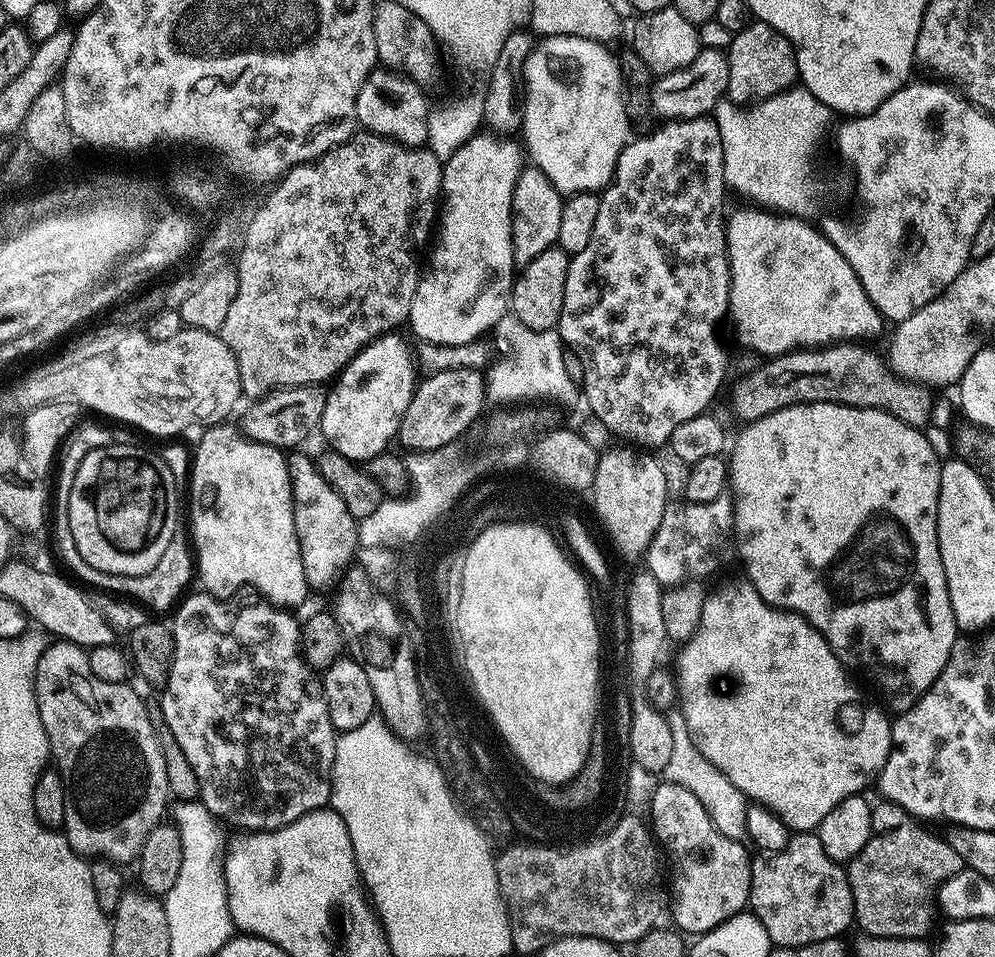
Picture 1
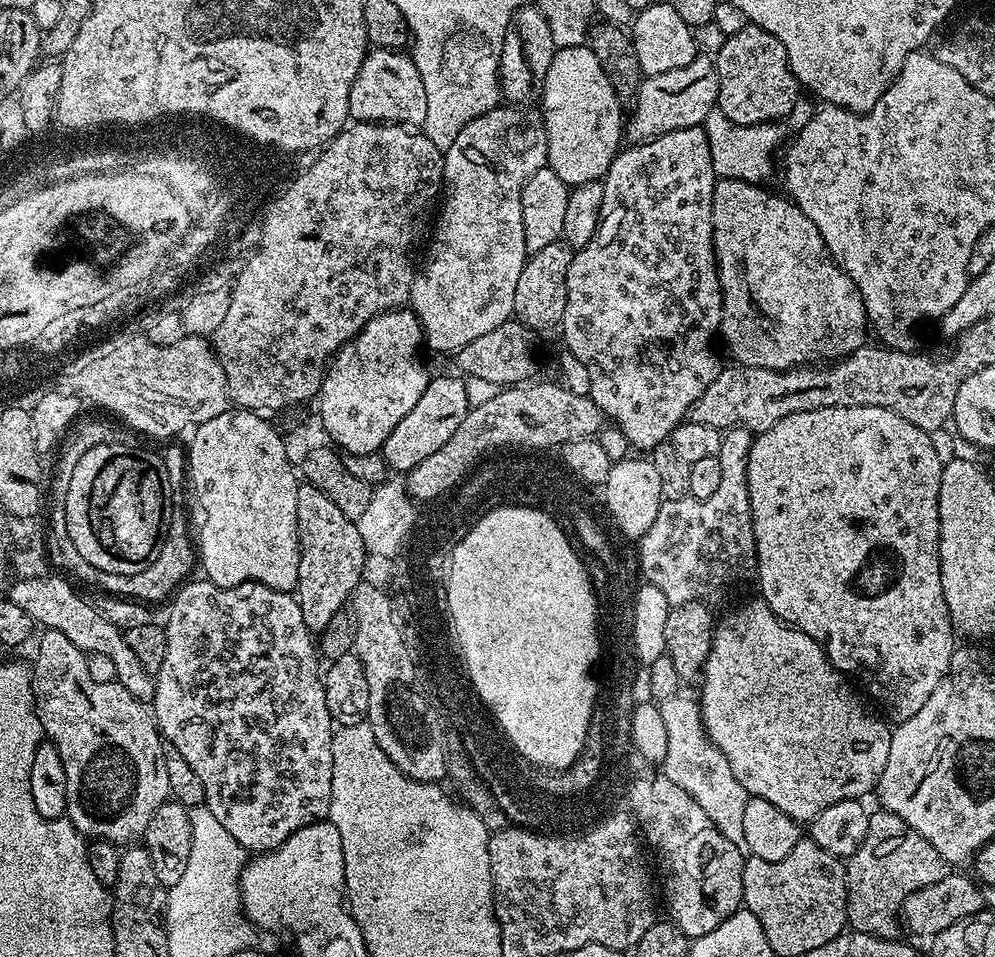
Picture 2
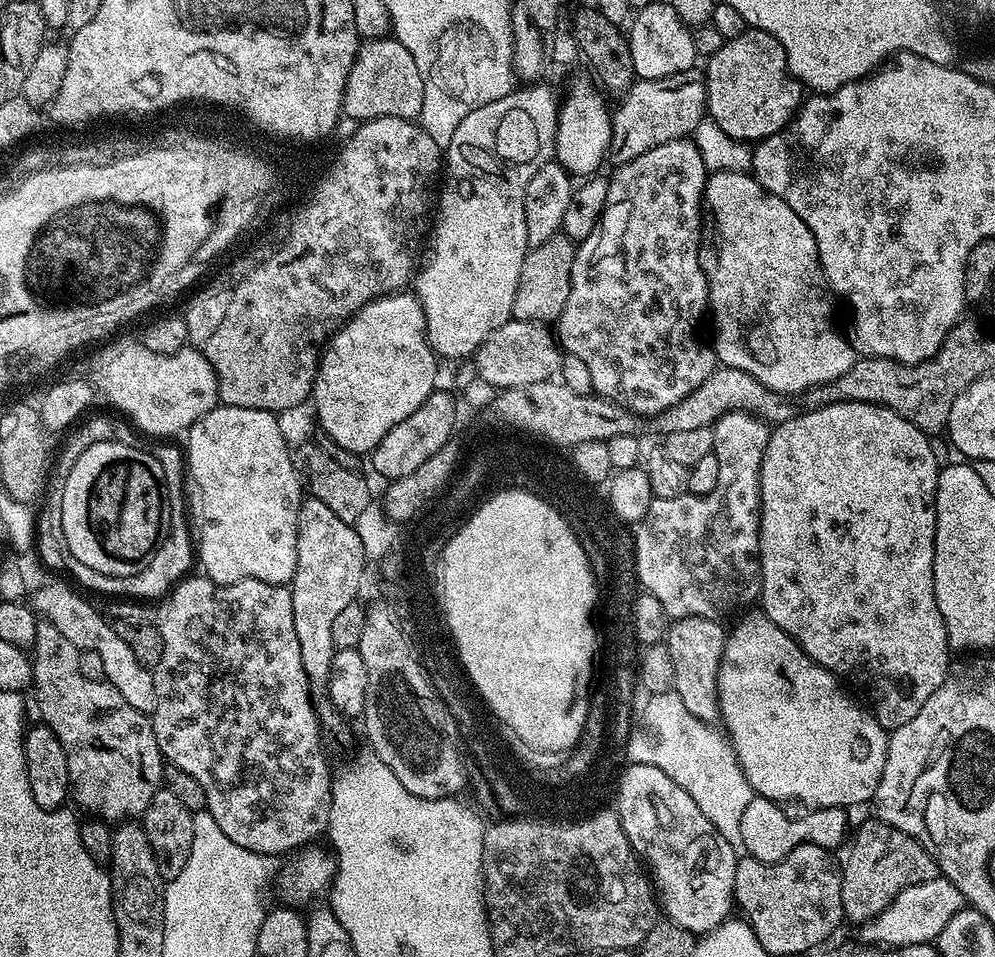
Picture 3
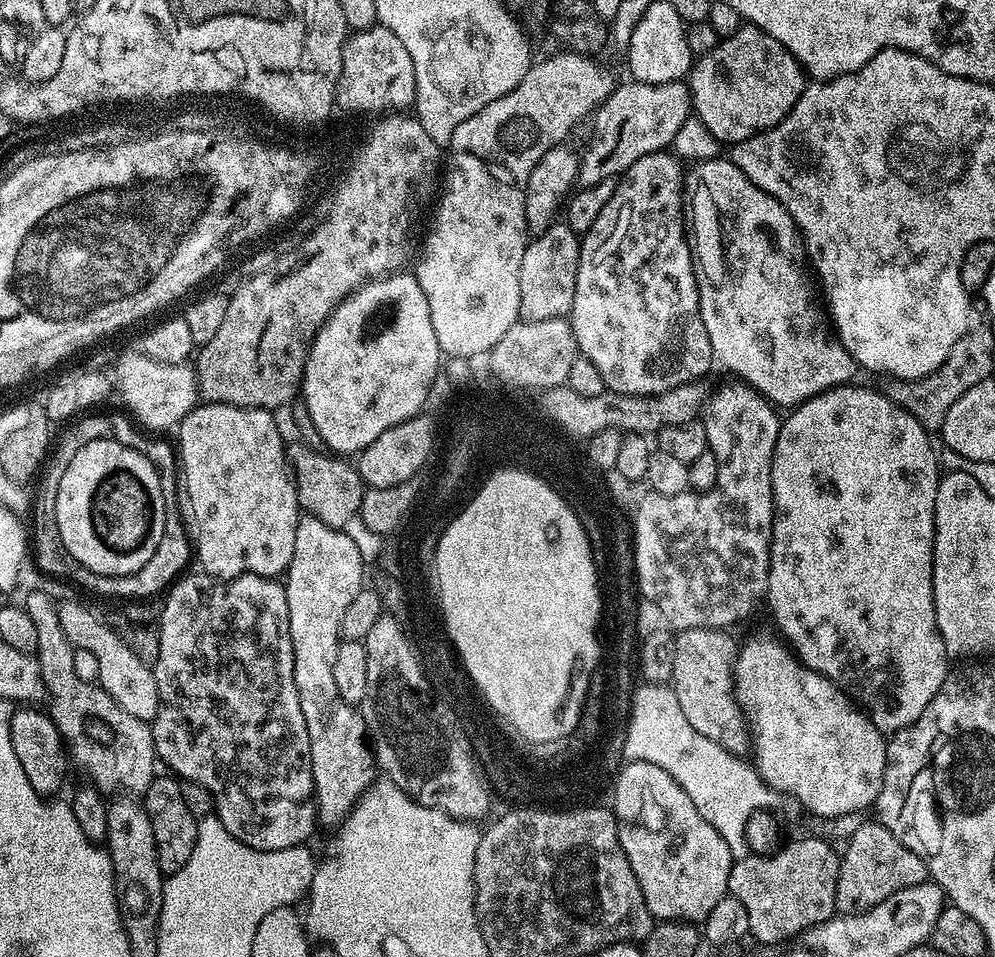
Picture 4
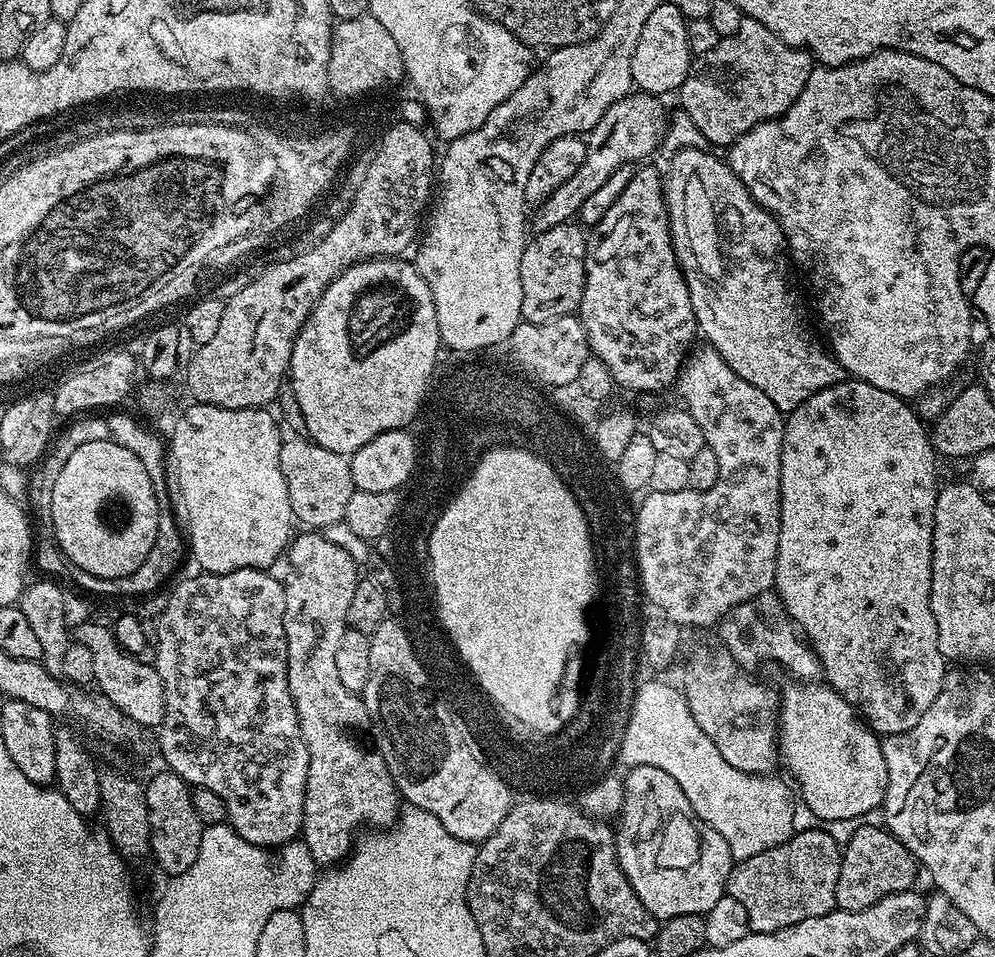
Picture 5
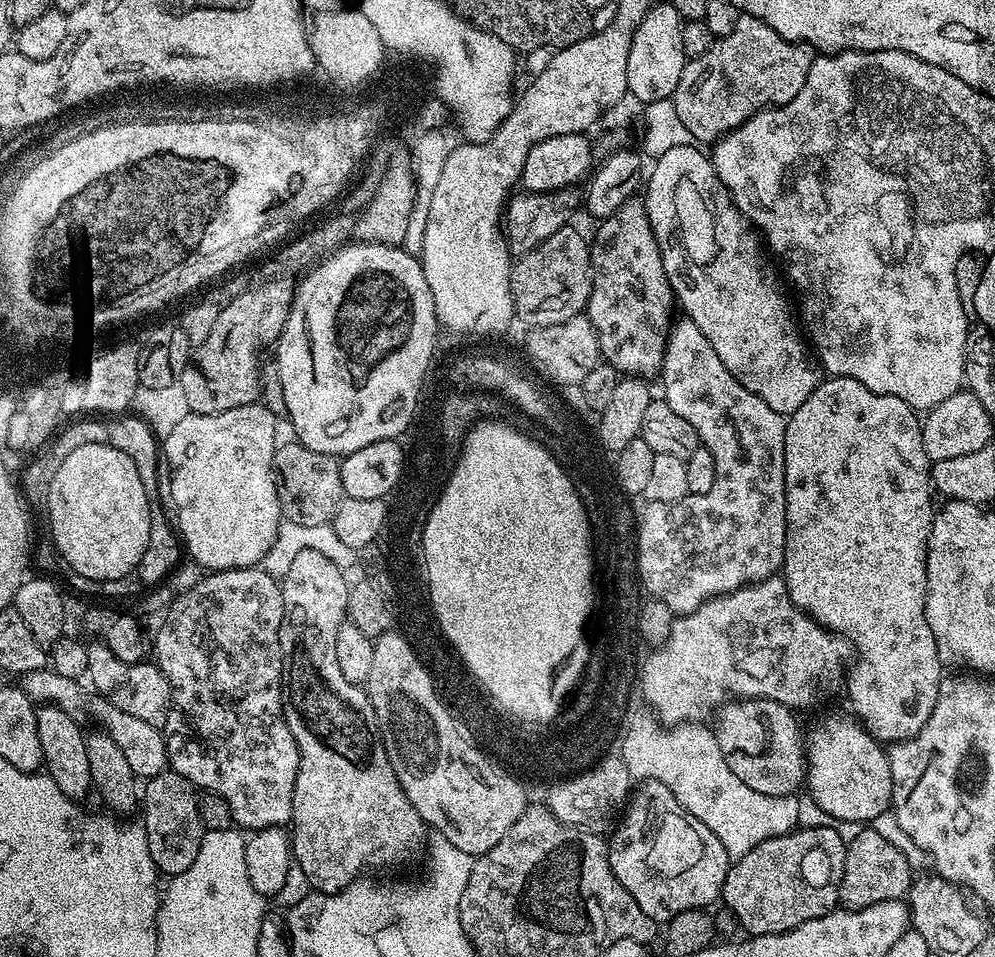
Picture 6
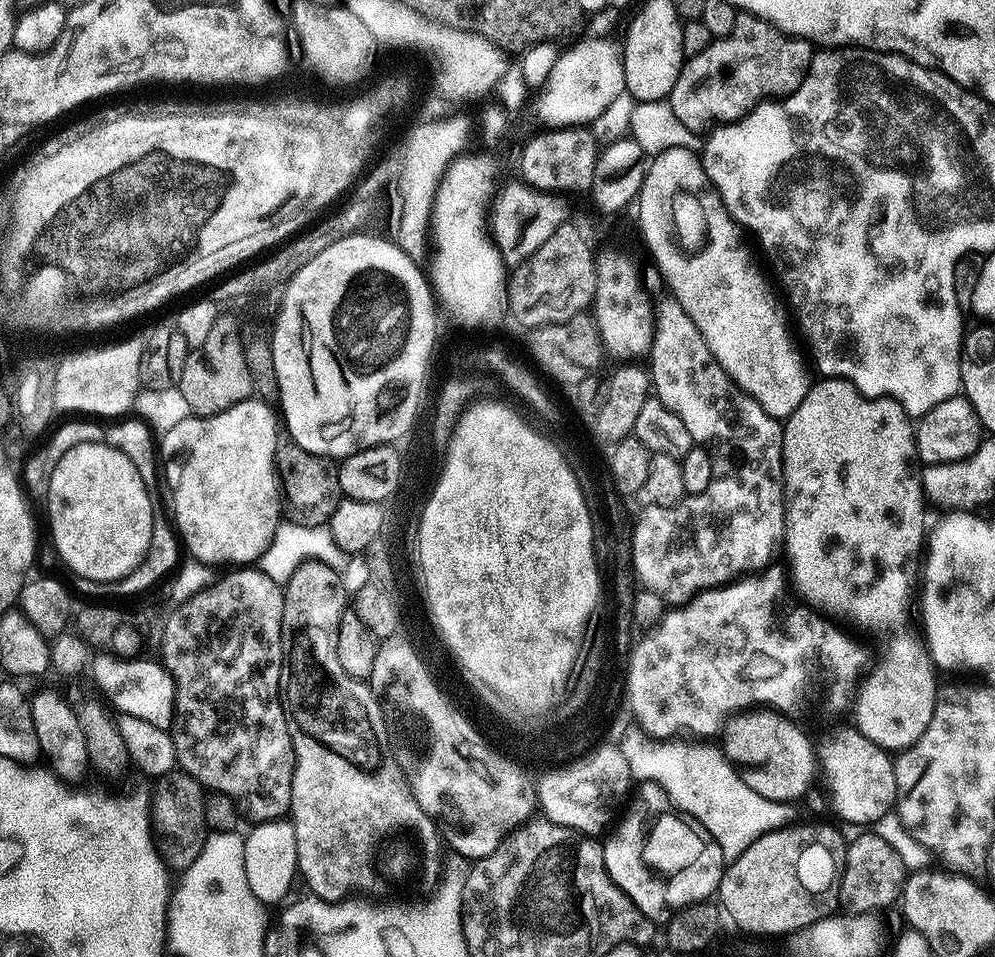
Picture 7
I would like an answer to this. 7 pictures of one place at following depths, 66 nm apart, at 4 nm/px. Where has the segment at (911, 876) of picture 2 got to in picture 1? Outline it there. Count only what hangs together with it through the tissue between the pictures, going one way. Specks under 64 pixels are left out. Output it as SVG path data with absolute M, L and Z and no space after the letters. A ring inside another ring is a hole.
M891 802L877 803L872 810L872 836L862 846L854 859L847 861L846 871L850 890L854 898L855 927L861 928L864 936L881 936L895 940L918 940L927 937L928 927L932 924L932 914L928 903L933 903L934 895L941 884L954 878L965 869L964 860L951 843L932 832L927 832L925 825L912 816L902 806Z

